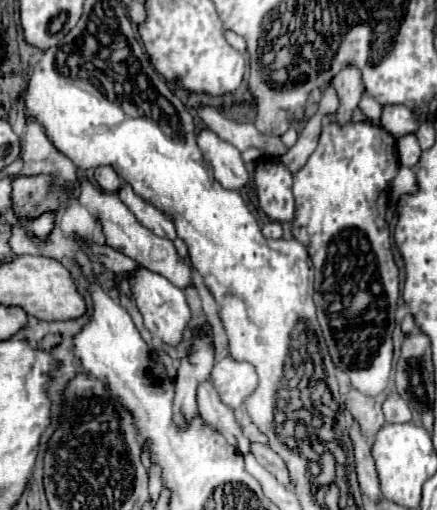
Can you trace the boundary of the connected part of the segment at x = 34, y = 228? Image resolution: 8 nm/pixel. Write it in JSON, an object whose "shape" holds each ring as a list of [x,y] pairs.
{"shape":[[[46,211],[38,217],[30,217],[30,219],[18,219],[16,225],[22,227],[22,231],[28,235],[28,237],[36,237],[40,241],[46,241],[54,229],[54,217],[56,213],[54,211]]]}

